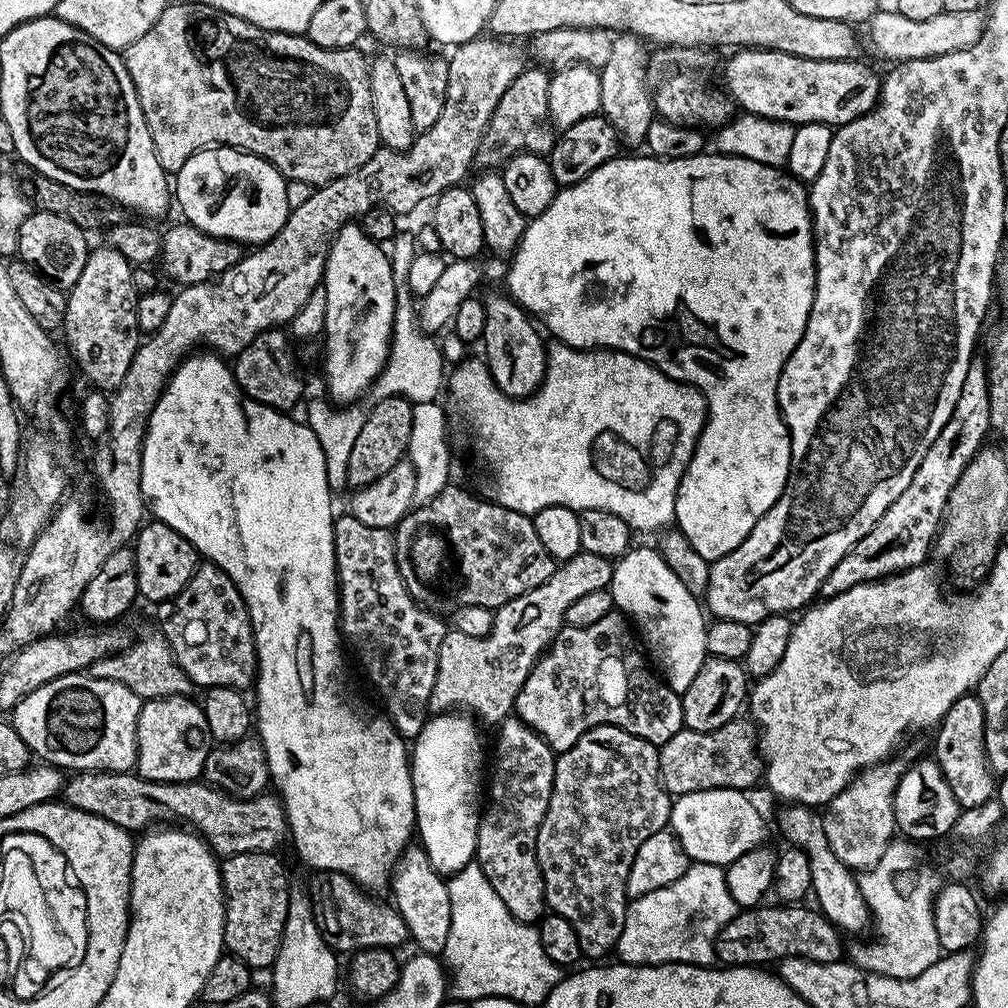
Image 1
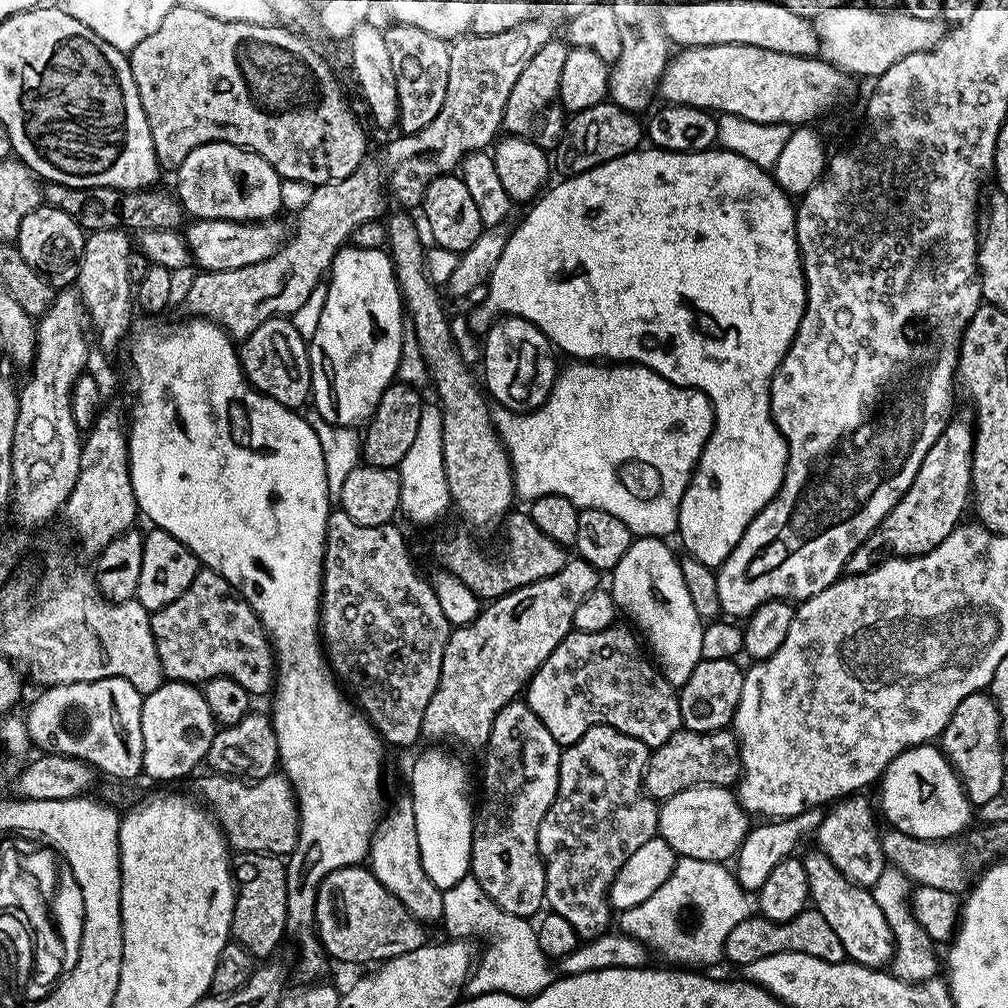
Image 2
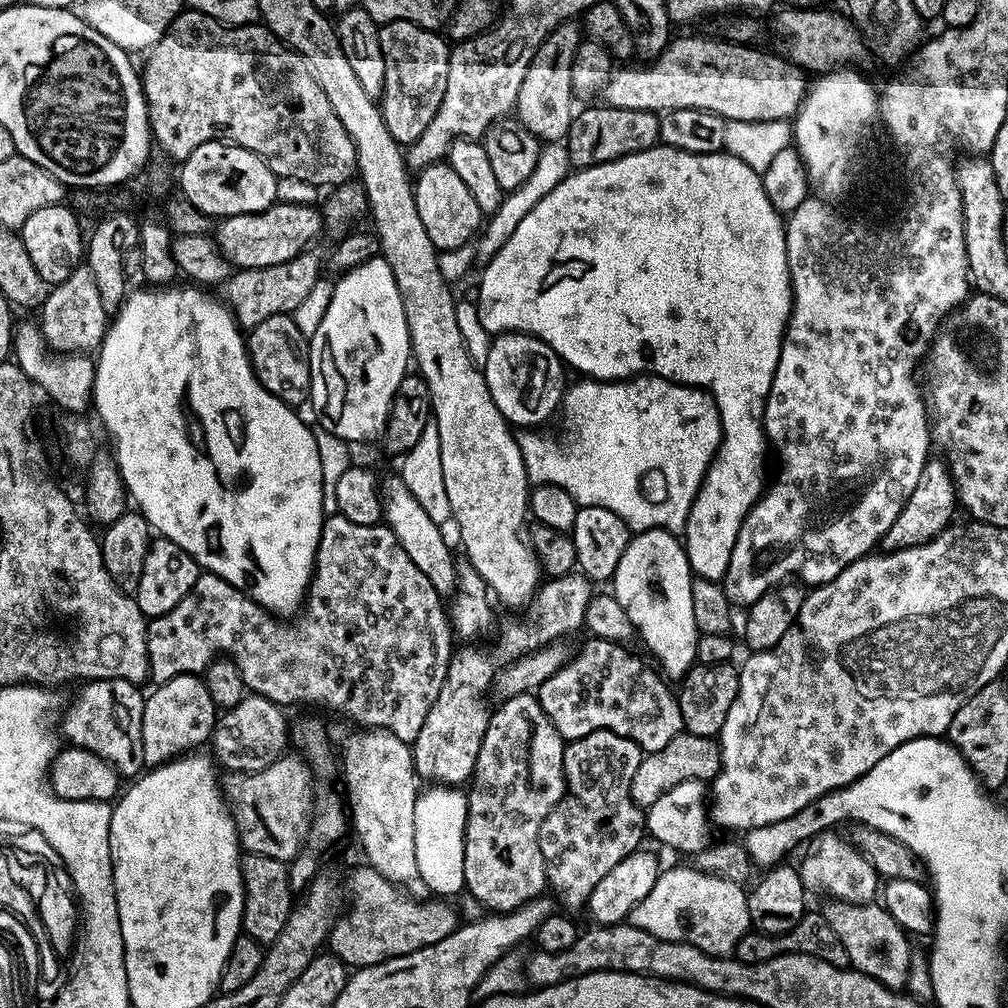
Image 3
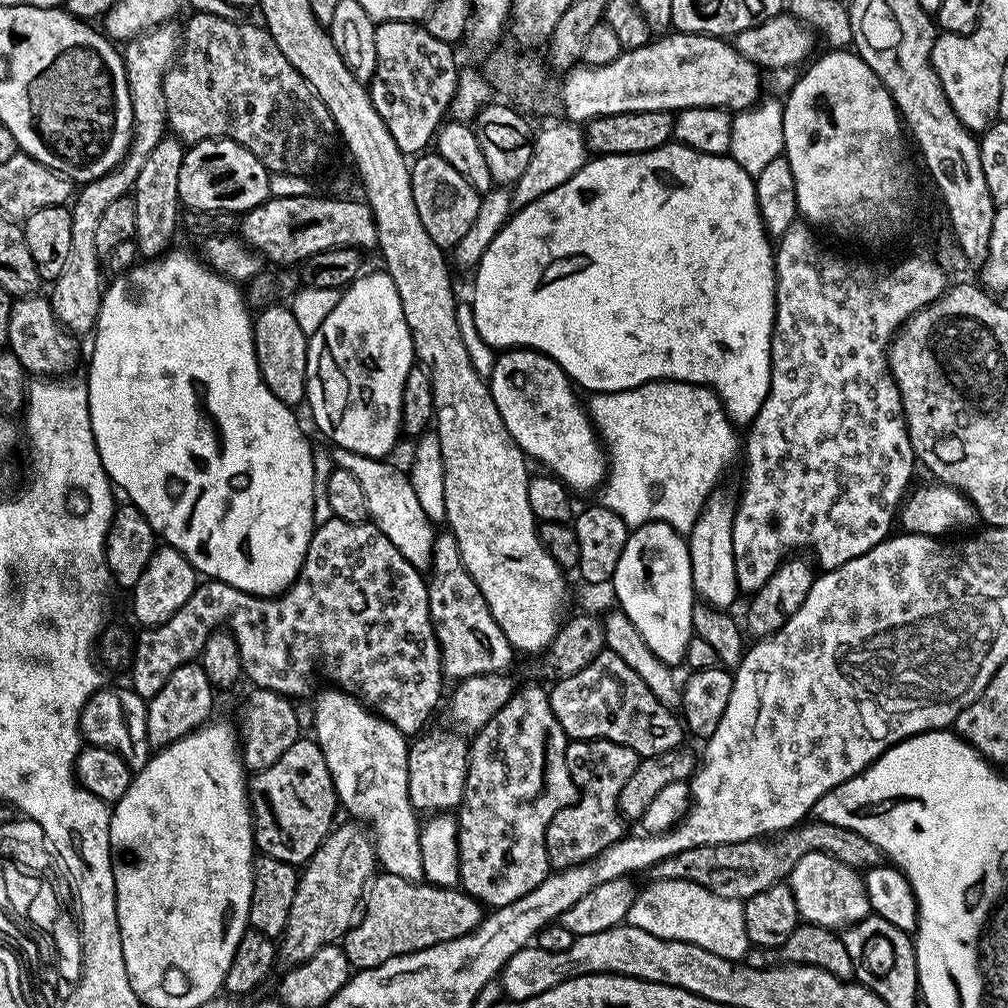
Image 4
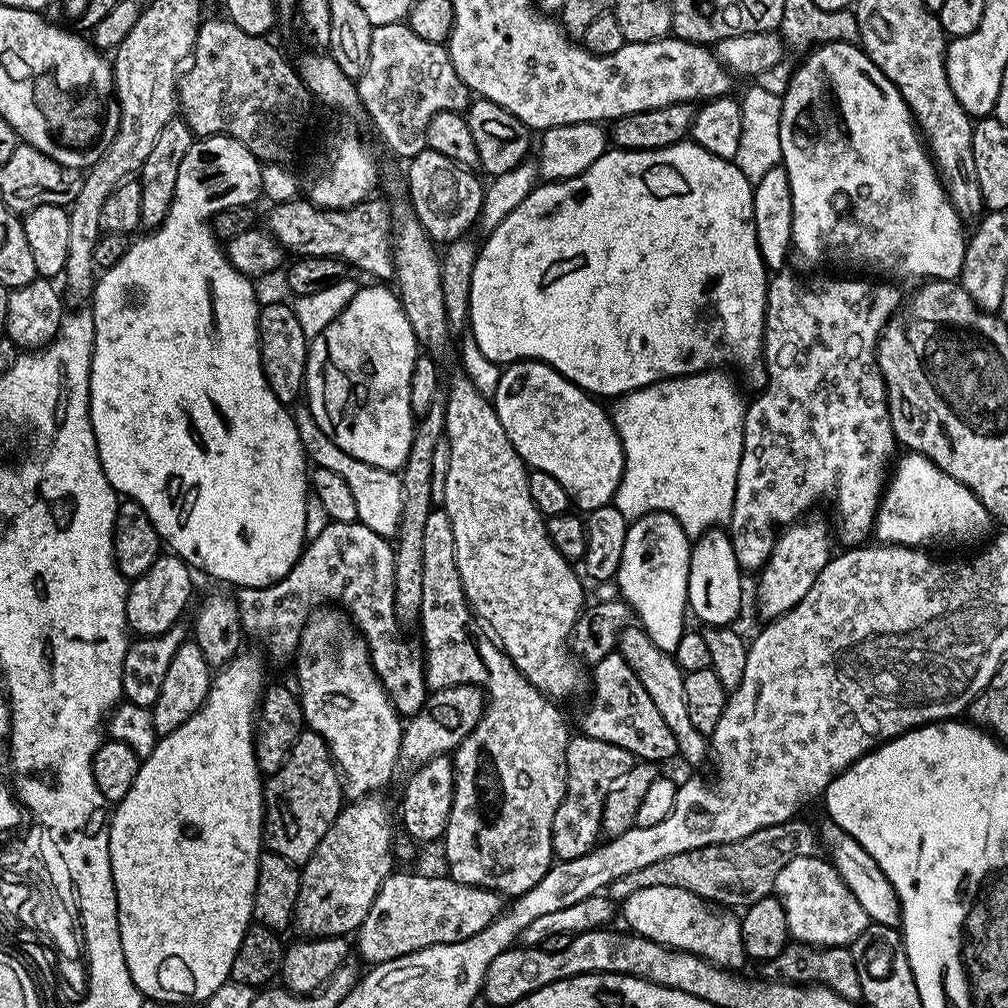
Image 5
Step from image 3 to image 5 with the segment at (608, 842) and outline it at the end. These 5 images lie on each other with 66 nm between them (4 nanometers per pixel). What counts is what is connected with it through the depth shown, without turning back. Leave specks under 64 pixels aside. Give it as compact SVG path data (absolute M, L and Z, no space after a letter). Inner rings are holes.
M583 734L573 735L566 746L566 790L564 800L554 814L552 850L557 861L573 860L592 851L602 836L602 810L610 782L630 770L634 757L610 742Z

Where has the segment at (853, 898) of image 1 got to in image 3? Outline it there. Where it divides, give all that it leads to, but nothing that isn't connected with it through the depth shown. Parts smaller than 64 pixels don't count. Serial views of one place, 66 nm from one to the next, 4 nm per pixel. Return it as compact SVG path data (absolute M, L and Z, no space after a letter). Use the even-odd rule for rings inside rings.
M832 902L829 905L828 909L823 909L822 914L830 922L834 934L838 934L838 942L842 942L842 946L846 946L849 965L862 974L876 979L884 987L895 990L903 989L908 983L908 971L914 961L914 954L912 954L911 946L908 945L909 935L901 928L900 924L894 922L892 915L876 902L871 904Z

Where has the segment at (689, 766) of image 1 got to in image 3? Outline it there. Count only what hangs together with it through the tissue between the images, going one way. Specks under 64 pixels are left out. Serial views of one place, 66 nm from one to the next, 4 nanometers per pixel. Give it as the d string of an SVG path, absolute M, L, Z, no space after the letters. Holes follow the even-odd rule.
M683 731L674 738L670 738L670 742L662 746L662 750L649 752L641 759L638 770L634 770L630 794L632 801L646 810L654 802L658 802L662 794L674 790L678 782L690 782L691 780L711 782L718 773L720 773L719 743L713 737Z

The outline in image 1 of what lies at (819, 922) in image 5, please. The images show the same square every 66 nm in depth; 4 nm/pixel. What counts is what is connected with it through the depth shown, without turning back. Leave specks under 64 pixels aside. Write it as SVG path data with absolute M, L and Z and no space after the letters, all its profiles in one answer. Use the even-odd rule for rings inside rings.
M896 759L881 760L871 768L863 768L823 809L826 842L830 842L830 850L848 868L874 867L886 852L889 841L897 835L896 787L906 764Z

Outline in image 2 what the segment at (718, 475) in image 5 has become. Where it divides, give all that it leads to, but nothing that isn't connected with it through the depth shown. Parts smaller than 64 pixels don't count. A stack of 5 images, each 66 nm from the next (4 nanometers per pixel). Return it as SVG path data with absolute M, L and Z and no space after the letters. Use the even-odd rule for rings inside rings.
M572 362L569 368L559 369L554 386L548 395L548 401L535 412L512 412L509 408L499 406L492 408L492 424L496 428L504 449L508 451L508 460L512 464L512 479L516 482L516 496L531 502L546 494L558 494L562 498L570 498L576 507L606 510L606 514L614 514L632 531L636 538L668 538L680 527L678 514L682 496L686 494L688 483L692 481L692 473L696 471L696 463L700 461L702 450L714 431L712 404L708 395L697 388L680 388L666 378L662 378L652 368L644 364L626 364L623 362Z

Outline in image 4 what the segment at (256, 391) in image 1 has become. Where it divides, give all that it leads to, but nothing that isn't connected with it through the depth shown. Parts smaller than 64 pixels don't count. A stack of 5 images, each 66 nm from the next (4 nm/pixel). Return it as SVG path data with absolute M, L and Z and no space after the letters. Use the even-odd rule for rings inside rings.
M273 303L259 309L252 325L258 370L274 398L289 406L303 405L308 394L308 335L298 326L291 307Z

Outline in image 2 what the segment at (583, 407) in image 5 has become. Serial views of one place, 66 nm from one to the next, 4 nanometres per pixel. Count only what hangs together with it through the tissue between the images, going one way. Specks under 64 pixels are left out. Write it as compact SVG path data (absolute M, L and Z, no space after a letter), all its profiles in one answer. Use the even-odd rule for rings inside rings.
M505 314L493 322L488 332L482 336L482 342L484 342L482 384L487 395L499 407L509 408L512 412L535 412L541 408L548 401L548 395L558 375L557 353L547 334L531 320Z

